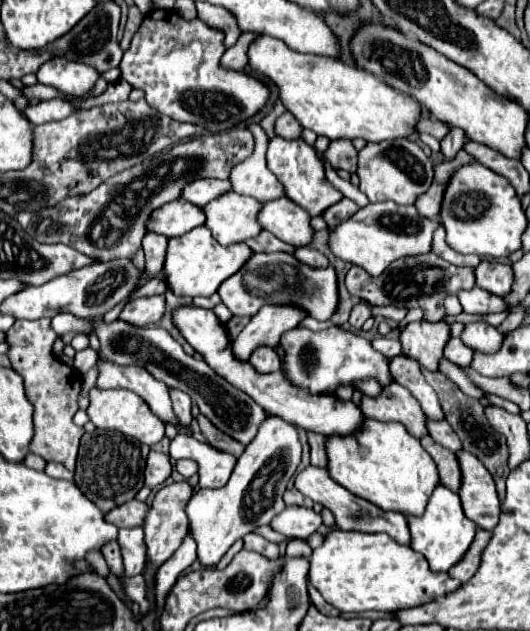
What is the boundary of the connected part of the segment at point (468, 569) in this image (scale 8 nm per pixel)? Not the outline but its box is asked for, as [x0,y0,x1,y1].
[449,529,491,583]

